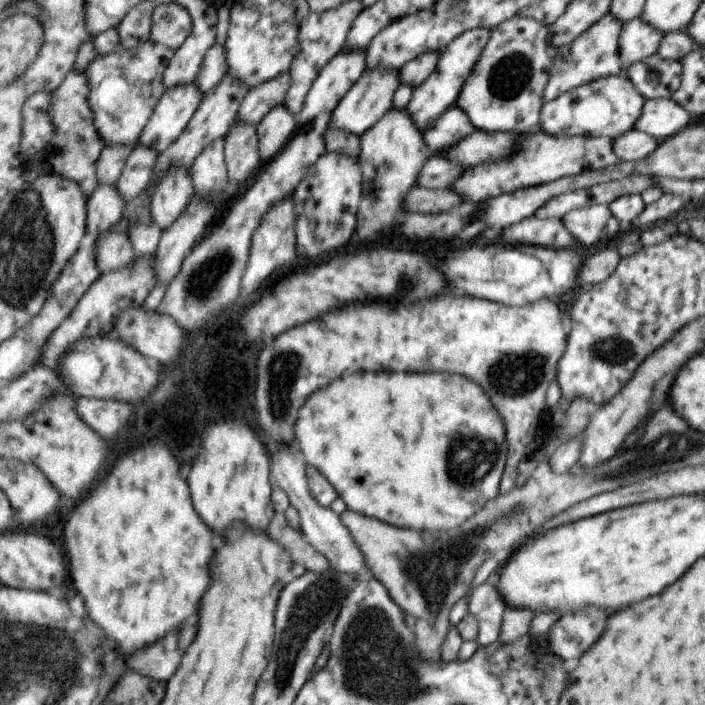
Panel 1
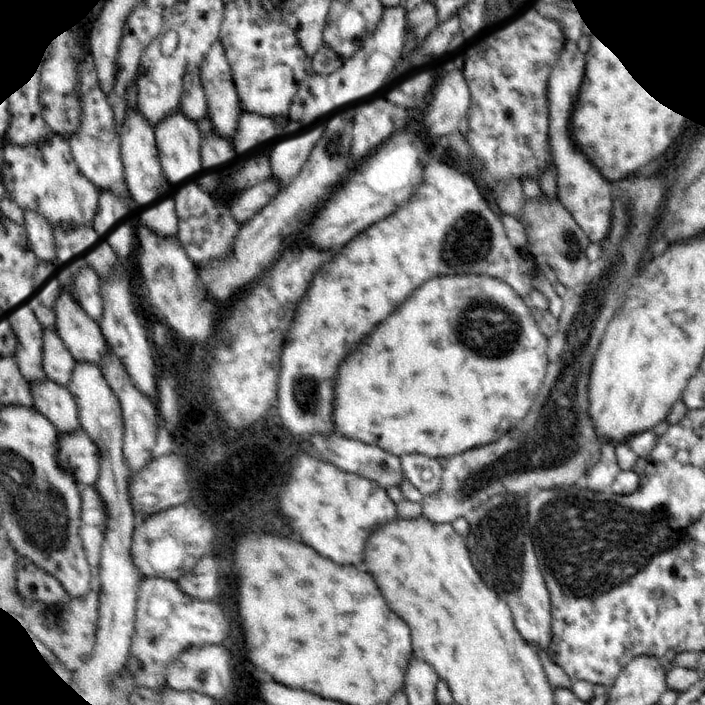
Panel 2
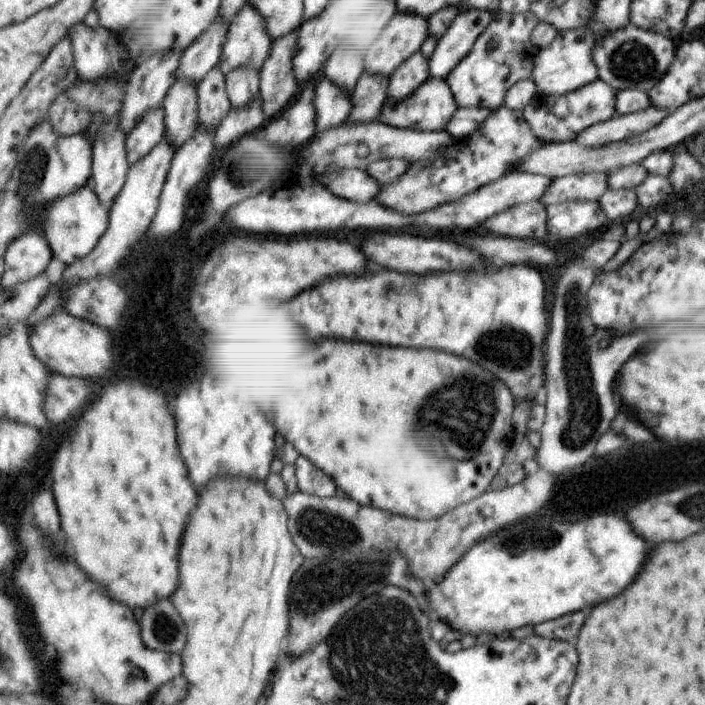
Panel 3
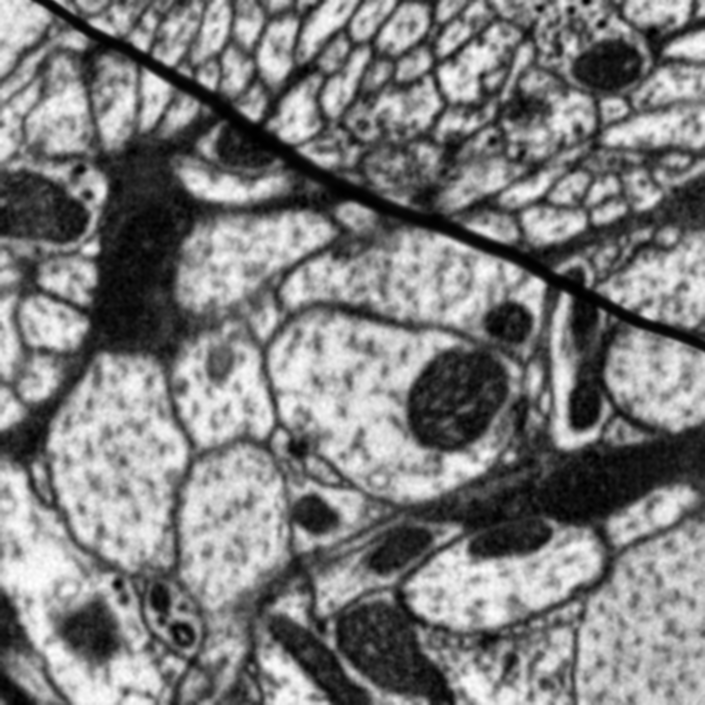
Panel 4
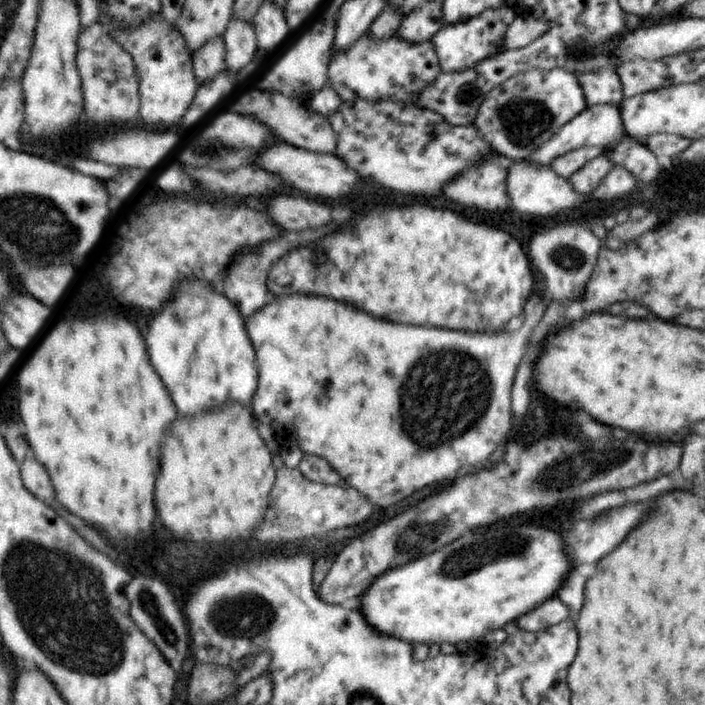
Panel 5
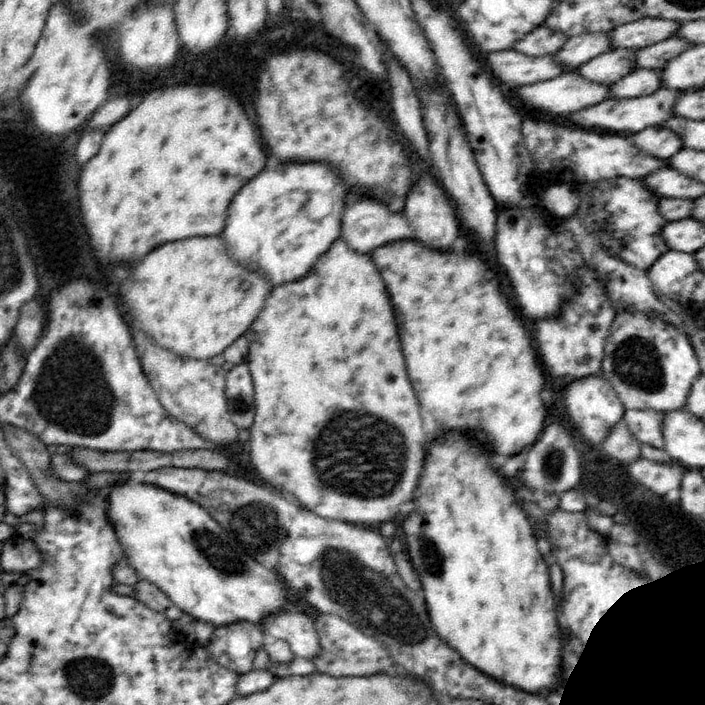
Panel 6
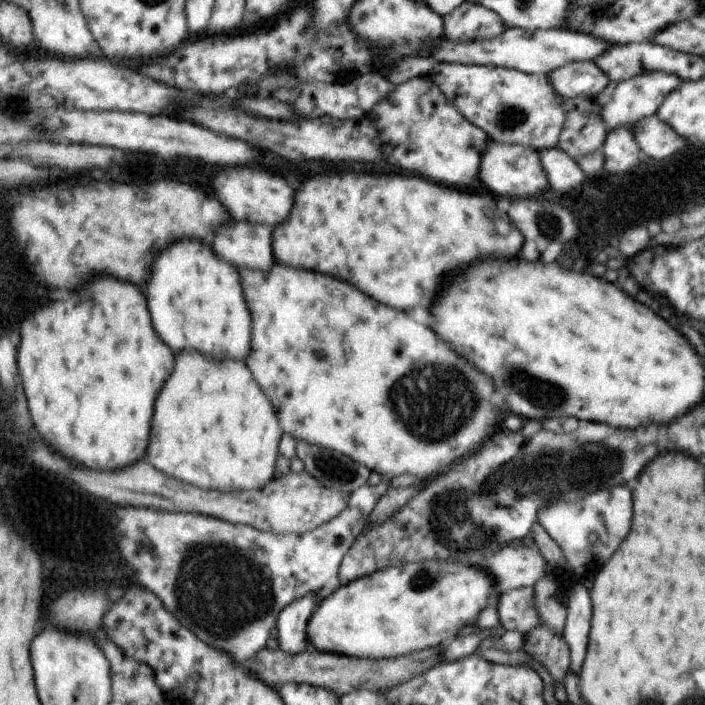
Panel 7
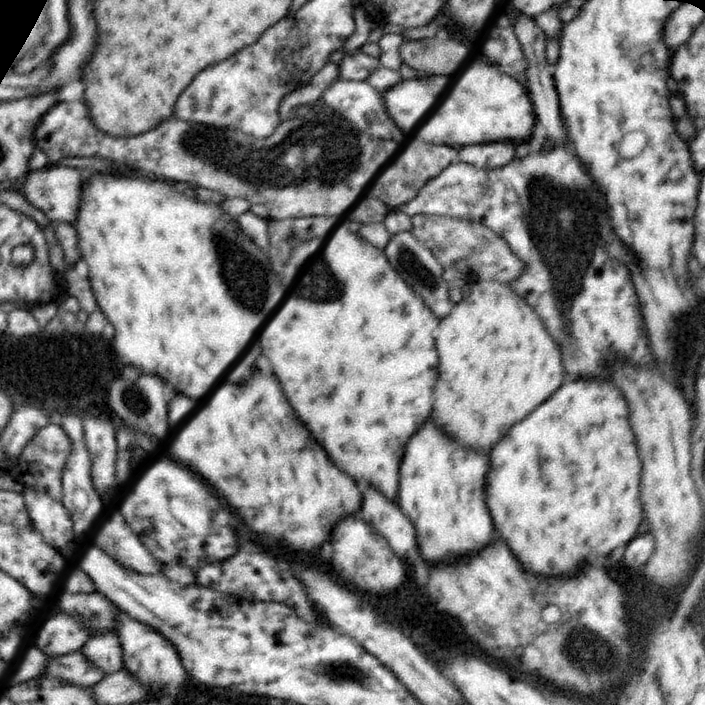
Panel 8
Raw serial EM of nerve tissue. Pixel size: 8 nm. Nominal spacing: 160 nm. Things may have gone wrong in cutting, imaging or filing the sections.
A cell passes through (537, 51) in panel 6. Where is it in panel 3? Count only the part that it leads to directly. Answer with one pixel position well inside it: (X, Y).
(182, 104)

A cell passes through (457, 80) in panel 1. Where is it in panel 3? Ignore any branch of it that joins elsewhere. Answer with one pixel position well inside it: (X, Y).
(451, 49)

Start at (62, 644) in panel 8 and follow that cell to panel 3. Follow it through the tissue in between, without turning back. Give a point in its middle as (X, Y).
(409, 78)

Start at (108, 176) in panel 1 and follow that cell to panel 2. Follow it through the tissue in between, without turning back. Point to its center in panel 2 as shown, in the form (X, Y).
(27, 325)

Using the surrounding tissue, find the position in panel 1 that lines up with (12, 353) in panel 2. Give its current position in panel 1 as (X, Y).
(113, 119)

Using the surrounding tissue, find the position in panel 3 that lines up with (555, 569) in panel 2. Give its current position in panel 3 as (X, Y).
(338, 651)

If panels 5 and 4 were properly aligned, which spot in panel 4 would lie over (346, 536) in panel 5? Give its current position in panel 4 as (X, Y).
(354, 534)

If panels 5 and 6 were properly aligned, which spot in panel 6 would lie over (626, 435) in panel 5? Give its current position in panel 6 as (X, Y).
(435, 631)

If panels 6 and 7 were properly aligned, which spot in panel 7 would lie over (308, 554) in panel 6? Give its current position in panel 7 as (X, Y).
(496, 501)

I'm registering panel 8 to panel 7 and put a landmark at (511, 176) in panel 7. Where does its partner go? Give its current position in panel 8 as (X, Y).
(146, 444)

